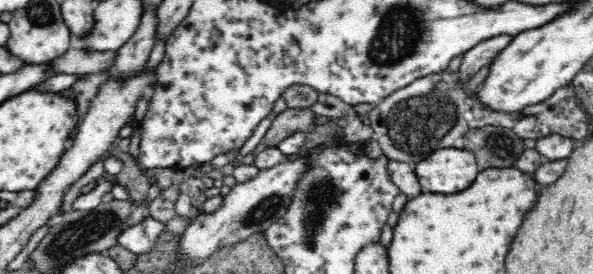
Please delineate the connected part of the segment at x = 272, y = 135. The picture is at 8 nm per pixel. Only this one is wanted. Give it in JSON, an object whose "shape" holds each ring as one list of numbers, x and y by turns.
{"shape":[[287,108,271,121,271,126,261,142,276,146,279,141,282,141,285,137,294,135,296,132,311,132,317,126,316,117,319,117,319,115,314,113,314,110,310,108]]}

